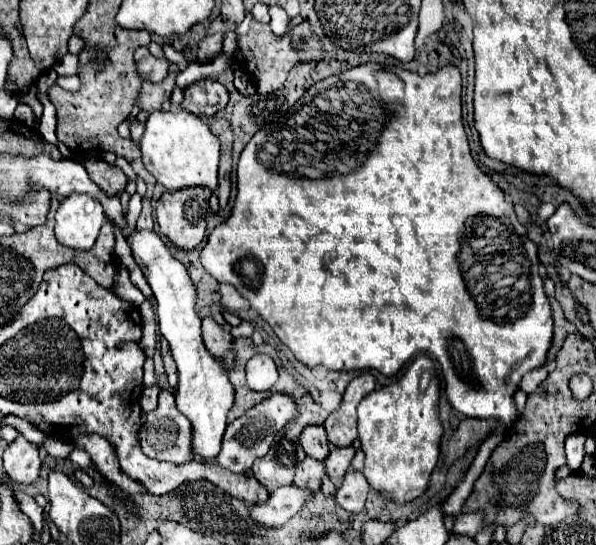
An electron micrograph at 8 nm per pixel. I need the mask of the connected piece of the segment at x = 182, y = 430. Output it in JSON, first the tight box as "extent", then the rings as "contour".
{"extent":[140,391,194,463],"contour":[[[160,391],[158,397],[158,407],[146,415],[146,423],[142,425],[140,433],[140,445],[144,455],[158,459],[158,461],[168,461],[168,463],[188,463],[194,459],[192,455],[192,423],[178,413],[178,407],[174,403],[174,395],[170,391]]]}

